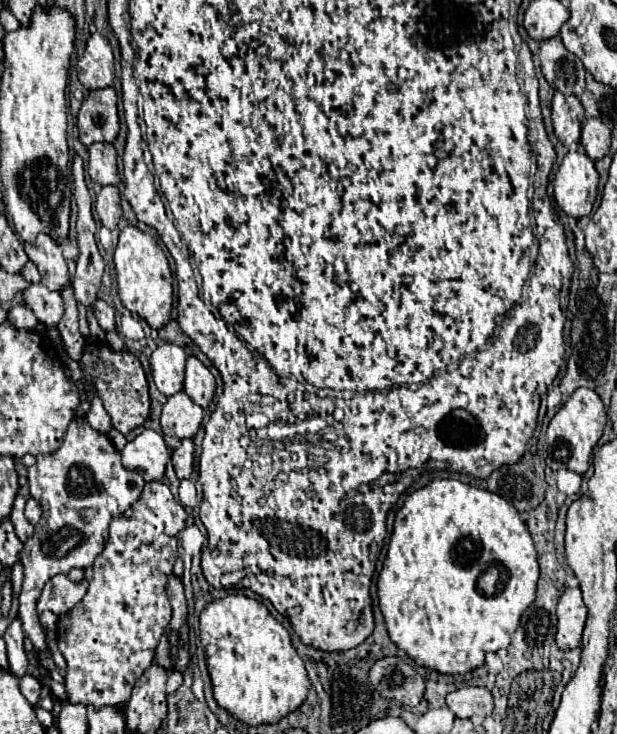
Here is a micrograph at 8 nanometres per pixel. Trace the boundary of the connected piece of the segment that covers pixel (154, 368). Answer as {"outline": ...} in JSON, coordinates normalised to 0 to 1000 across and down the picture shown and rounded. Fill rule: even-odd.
{"outline":[[[264,466],[245,482],[245,510],[261,537],[280,540],[297,531],[297,507],[300,507],[303,482],[297,474]]]}

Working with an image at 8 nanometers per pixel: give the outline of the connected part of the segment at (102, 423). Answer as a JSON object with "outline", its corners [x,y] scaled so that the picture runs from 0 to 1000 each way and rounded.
{"outline":[[[157,537],[151,542],[151,559],[141,564],[141,575],[144,575],[144,580],[151,580],[151,586],[157,586],[164,591],[173,591],[180,586],[180,569],[170,561],[167,548],[160,545]]]}

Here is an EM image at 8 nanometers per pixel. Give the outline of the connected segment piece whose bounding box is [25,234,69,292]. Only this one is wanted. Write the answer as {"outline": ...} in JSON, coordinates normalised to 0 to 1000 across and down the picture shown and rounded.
{"outline":[[[63,319],[57,332],[41,330],[41,343],[47,354],[53,354],[66,373],[79,373],[76,392],[79,395],[99,395],[112,387],[109,360],[99,346],[99,335],[76,319]]]}

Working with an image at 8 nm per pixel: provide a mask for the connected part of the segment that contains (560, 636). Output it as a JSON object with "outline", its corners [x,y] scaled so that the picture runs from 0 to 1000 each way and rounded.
{"outline":[[[919,801],[903,823],[903,880],[909,886],[935,883],[942,877],[945,853],[951,845],[951,828],[938,801]]]}

